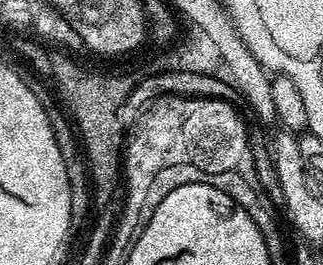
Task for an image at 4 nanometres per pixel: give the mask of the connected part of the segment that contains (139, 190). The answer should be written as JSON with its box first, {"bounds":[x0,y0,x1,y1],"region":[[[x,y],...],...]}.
{"bounds":[124,98,260,204],"region":[[[161,98],[141,118],[137,131],[130,133],[130,148],[124,168],[129,171],[126,176],[130,187],[129,204],[131,200],[141,200],[147,195],[147,188],[153,185],[153,180],[164,170],[172,166],[185,166],[189,170],[195,168],[198,179],[204,180],[213,172],[225,174],[243,174],[243,178],[253,186],[260,188],[259,176],[255,172],[253,163],[253,148],[249,145],[249,130],[243,119],[237,115],[236,105],[233,102],[224,102],[214,98]]]}

